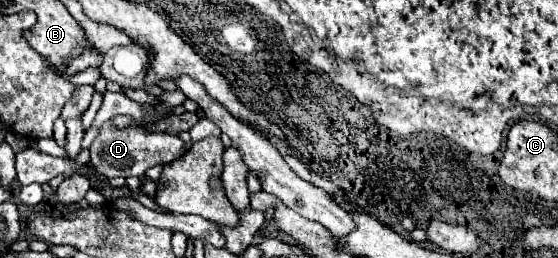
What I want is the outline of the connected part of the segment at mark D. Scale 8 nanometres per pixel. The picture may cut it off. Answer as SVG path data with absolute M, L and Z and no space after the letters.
M108 120L98 128L98 136L94 138L94 142L90 146L90 162L108 180L116 178L116 176L122 176L122 178L138 176L140 178L152 166L152 162L162 162L162 158L178 158L182 154L182 150L184 150L184 142L178 136L162 134L162 132L150 134L136 124L116 128L114 122Z

